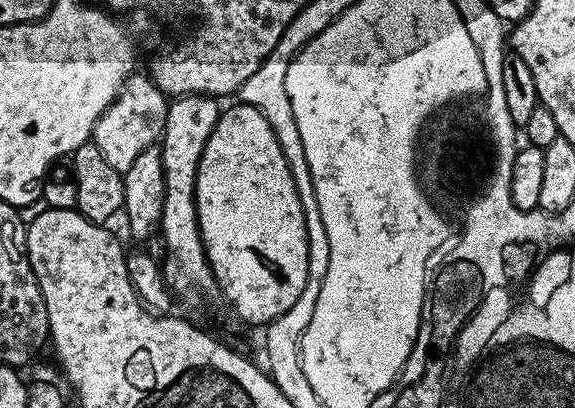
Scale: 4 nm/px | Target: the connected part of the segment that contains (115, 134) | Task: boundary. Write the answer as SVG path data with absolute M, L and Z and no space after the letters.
M130 75L115 102L101 115L93 130L92 142L107 158L111 167L122 175L135 163L135 158L150 146L154 146L165 129L169 112L168 98L155 86L150 76Z

